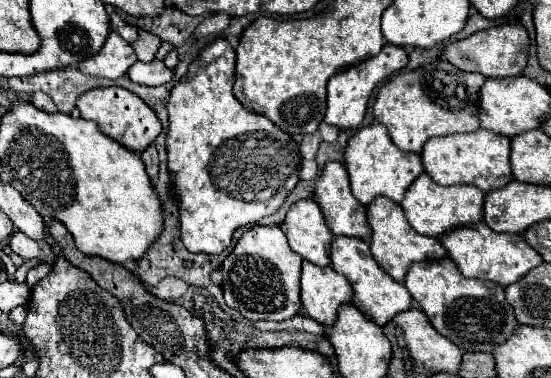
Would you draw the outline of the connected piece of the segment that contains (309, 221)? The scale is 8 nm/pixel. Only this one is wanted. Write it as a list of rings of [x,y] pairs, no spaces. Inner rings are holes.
[[[313,198],[299,200],[291,206],[283,226],[287,228],[287,240],[293,252],[317,266],[329,266],[329,244],[333,234],[329,232],[321,208]]]

